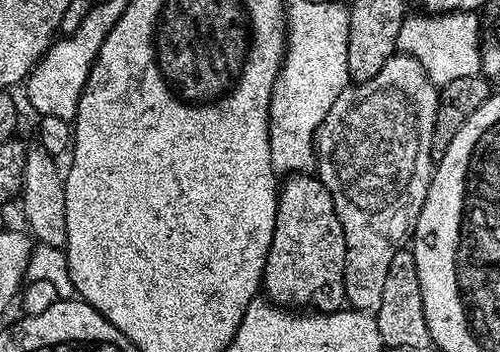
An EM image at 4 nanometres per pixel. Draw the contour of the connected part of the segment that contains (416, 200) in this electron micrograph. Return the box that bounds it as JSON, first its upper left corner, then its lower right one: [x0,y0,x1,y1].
[314,52,439,314]

